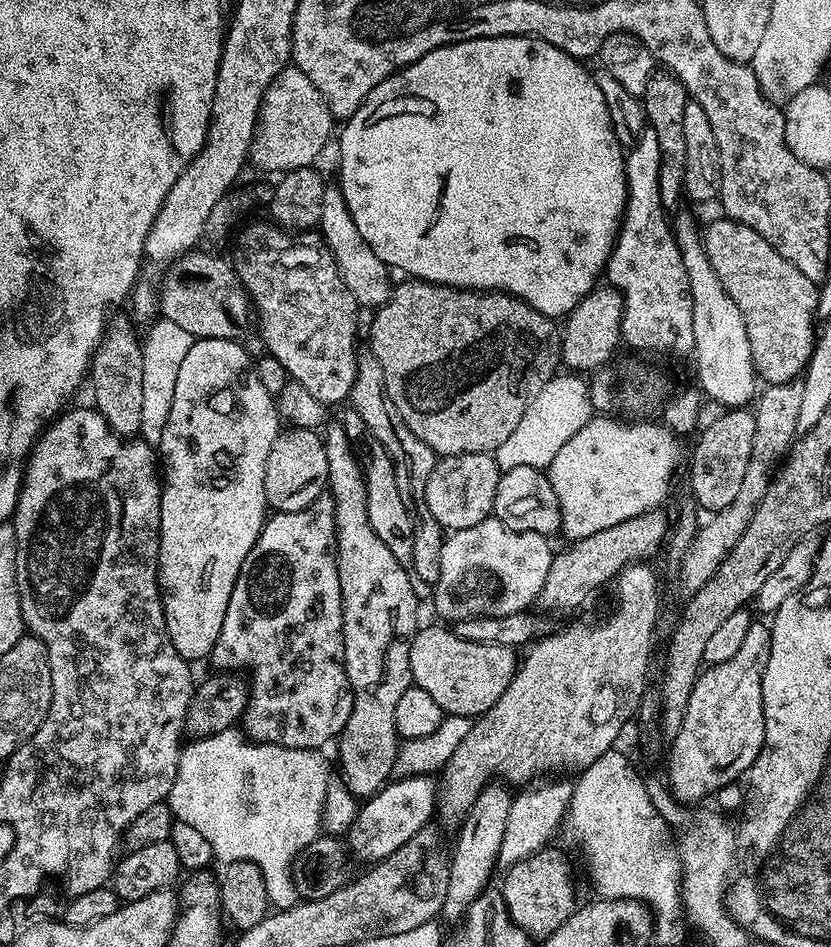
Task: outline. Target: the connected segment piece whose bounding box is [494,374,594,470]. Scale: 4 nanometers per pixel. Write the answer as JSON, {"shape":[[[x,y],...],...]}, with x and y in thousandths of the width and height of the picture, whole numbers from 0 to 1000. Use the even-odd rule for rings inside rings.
{"shape":[[[670,395],[664,398],[652,412],[633,429],[633,437],[628,437],[628,446],[619,450],[619,455],[604,471],[594,478],[597,490],[604,496],[619,492],[638,492],[639,494],[658,495],[671,475],[691,461],[700,450],[705,450],[715,439],[715,432],[708,415],[709,402],[698,395]]]}

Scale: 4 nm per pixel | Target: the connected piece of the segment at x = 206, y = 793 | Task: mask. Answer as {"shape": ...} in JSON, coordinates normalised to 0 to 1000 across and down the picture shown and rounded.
{"shape":[[[283,768],[226,785],[218,789],[214,813],[202,835],[200,848],[207,852],[208,863],[233,872],[253,889],[261,909],[300,908],[308,911],[319,927],[326,958],[332,961],[350,959],[359,950],[356,930],[351,928],[351,911],[387,879],[390,844],[397,831],[395,811],[390,808],[391,795],[378,790],[309,786]]]}

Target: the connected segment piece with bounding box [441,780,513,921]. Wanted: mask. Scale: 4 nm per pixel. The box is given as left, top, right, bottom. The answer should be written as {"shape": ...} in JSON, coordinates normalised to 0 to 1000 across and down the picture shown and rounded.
{"shape":[[[599,824],[588,825],[576,836],[570,851],[555,867],[554,879],[540,907],[542,927],[531,962],[534,969],[552,973],[562,964],[564,956],[586,939],[592,919],[596,919],[600,911],[616,842],[608,827]]]}

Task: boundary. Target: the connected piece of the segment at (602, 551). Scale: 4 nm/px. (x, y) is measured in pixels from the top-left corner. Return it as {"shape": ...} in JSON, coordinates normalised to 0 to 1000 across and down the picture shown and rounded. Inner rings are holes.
{"shape":[[[799,539],[768,543],[741,555],[721,560],[699,570],[687,571],[680,583],[670,582],[662,593],[662,604],[652,618],[649,640],[659,648],[686,646],[698,642],[726,617],[735,618],[750,600],[758,596],[783,592],[789,582],[795,582],[806,561],[805,542]]]}

